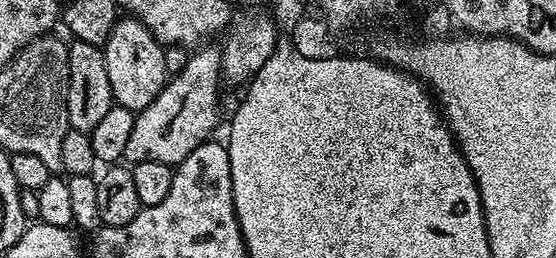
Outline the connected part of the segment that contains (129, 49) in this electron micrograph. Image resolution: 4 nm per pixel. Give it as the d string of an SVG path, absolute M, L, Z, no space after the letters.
M119 18L104 48L104 65L108 65L108 85L112 85L115 104L135 113L143 111L166 88L166 47L139 19Z

